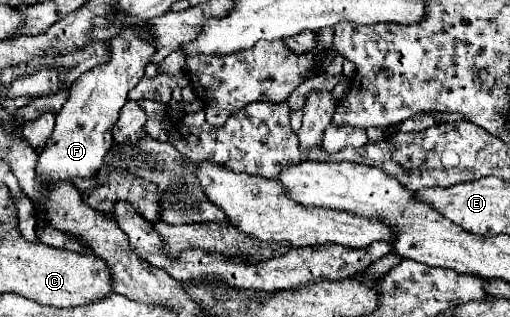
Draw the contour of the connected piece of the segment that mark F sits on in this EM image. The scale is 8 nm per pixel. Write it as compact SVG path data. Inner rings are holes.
M138 25L122 29L120 35L110 39L110 61L84 73L70 89L70 97L62 111L56 115L54 131L42 149L36 165L40 183L72 183L74 177L92 177L104 163L104 155L112 147L112 127L118 121L120 109L128 101L128 91L134 89L144 77L144 67L154 55L154 45L142 41Z

